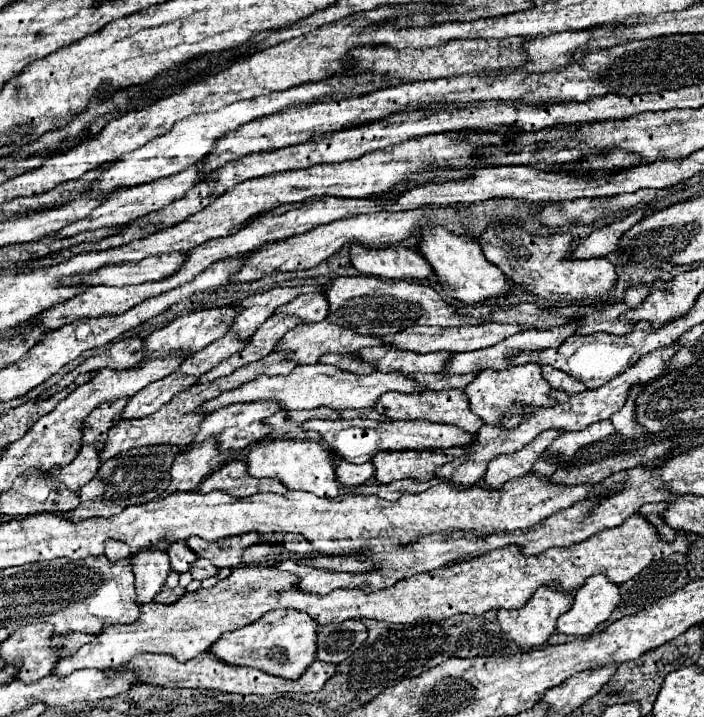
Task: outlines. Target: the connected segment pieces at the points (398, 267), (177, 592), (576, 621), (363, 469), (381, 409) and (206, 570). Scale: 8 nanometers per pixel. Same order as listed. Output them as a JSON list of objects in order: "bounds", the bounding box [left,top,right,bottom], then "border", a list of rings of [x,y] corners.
[{"bounds":[350,245,434,281],"border":[[[352,245],[350,261],[360,275],[374,275],[380,279],[424,281],[434,273],[418,249],[410,249],[402,245],[386,247],[386,249],[368,249],[360,245]]]},{"bounds":[154,587,186,603],"border":[[[174,587],[174,589],[162,589],[156,597],[154,597],[154,601],[156,603],[174,603],[174,601],[178,601],[182,595],[186,593],[186,589],[182,589],[182,587]]]},{"bounds":[556,573,620,635],"border":[[[596,573],[576,591],[572,607],[560,615],[556,629],[566,635],[590,635],[620,605],[618,585],[606,573]]]},{"bounds":[336,461,374,487],"border":[[[342,461],[336,469],[336,475],[340,479],[340,483],[344,483],[344,487],[356,487],[366,483],[372,475],[374,475],[374,463],[362,463],[362,465],[354,465],[348,461]]]},{"bounds":[374,389,484,435],"border":[[[450,389],[450,391],[440,391],[440,393],[434,393],[434,391],[424,391],[424,393],[396,393],[396,391],[390,391],[388,395],[382,395],[378,399],[378,403],[374,405],[374,409],[380,415],[392,419],[392,421],[398,421],[398,419],[408,419],[408,421],[424,419],[424,421],[432,421],[432,423],[456,425],[456,427],[462,427],[464,431],[468,431],[472,435],[476,435],[476,431],[484,423],[470,409],[468,397],[462,393],[462,389]]]},{"bounds":[190,557,218,581],"border":[[[200,557],[194,565],[192,565],[192,569],[190,569],[190,573],[192,573],[192,577],[194,579],[198,579],[198,581],[204,581],[204,579],[208,579],[208,577],[212,577],[212,575],[216,575],[218,573],[218,569],[208,561],[208,559],[204,559],[204,557]]]}]

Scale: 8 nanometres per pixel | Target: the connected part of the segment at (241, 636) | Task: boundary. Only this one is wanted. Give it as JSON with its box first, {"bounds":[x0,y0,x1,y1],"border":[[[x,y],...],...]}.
{"bounds":[210,609,318,679],"border":[[[276,609],[242,629],[222,635],[210,651],[226,663],[254,667],[284,679],[298,679],[316,659],[316,629],[318,623],[308,613],[296,609]]]}

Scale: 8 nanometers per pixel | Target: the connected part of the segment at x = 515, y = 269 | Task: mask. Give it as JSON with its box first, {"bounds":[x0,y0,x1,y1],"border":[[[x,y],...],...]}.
{"bounds":[478,221,616,303],"border":[[[494,221],[488,225],[486,233],[478,239],[482,251],[490,263],[494,263],[502,273],[518,287],[550,301],[550,303],[576,303],[582,299],[602,299],[610,301],[616,289],[614,265],[608,259],[572,259],[572,237],[570,235],[548,235],[534,237],[516,225]]]}

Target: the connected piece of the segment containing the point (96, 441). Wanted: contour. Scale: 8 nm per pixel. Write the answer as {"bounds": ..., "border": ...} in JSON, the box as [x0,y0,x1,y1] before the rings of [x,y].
{"bounds":[82,397,130,449],"border":[[[122,397],[118,401],[104,401],[100,403],[100,407],[96,407],[84,421],[82,425],[82,441],[86,445],[94,445],[96,449],[100,449],[104,445],[104,435],[108,433],[108,429],[114,425],[114,421],[120,417],[120,411],[126,407],[130,399]]]}

